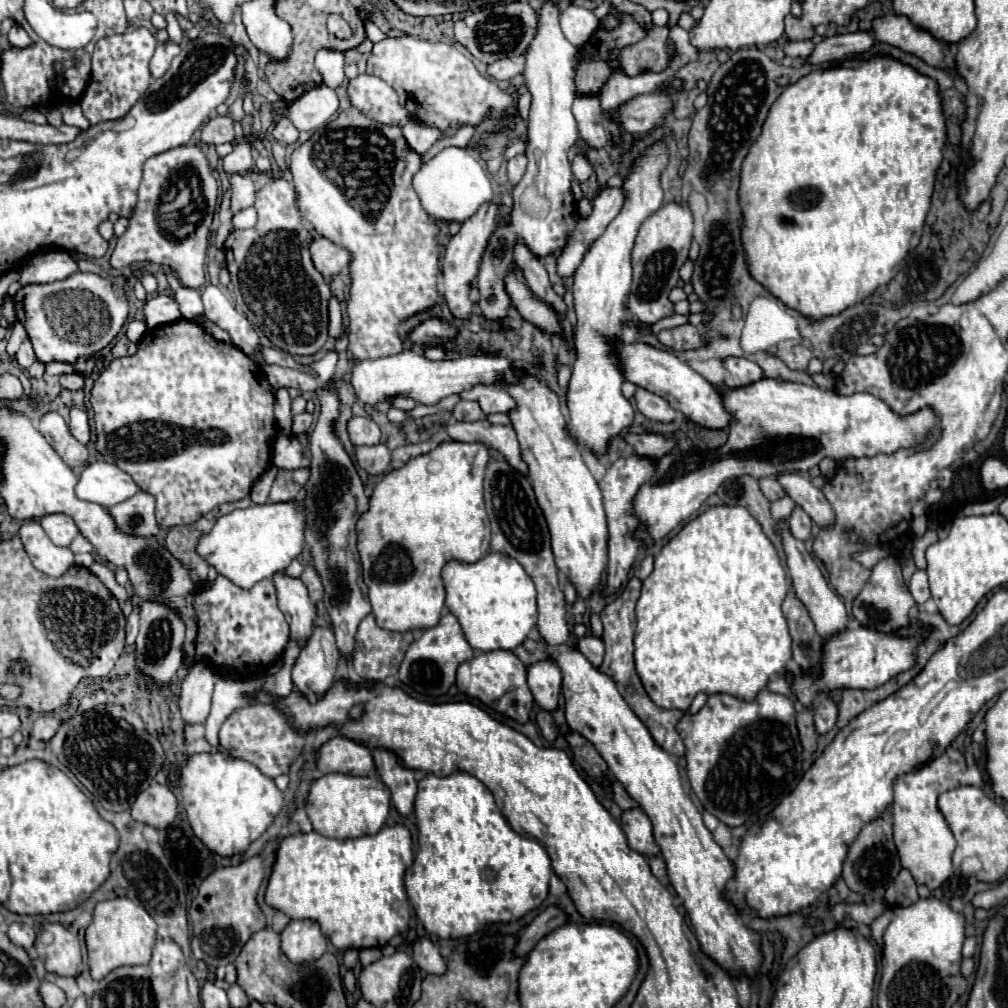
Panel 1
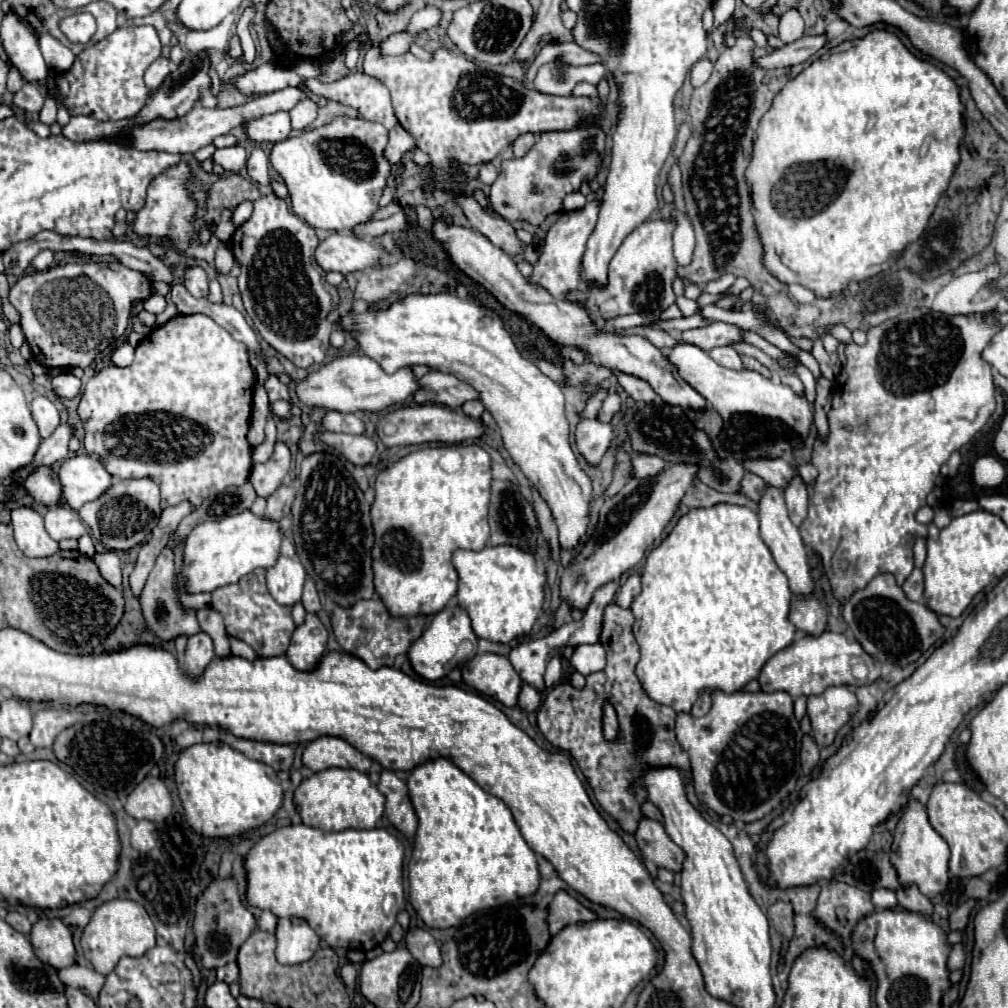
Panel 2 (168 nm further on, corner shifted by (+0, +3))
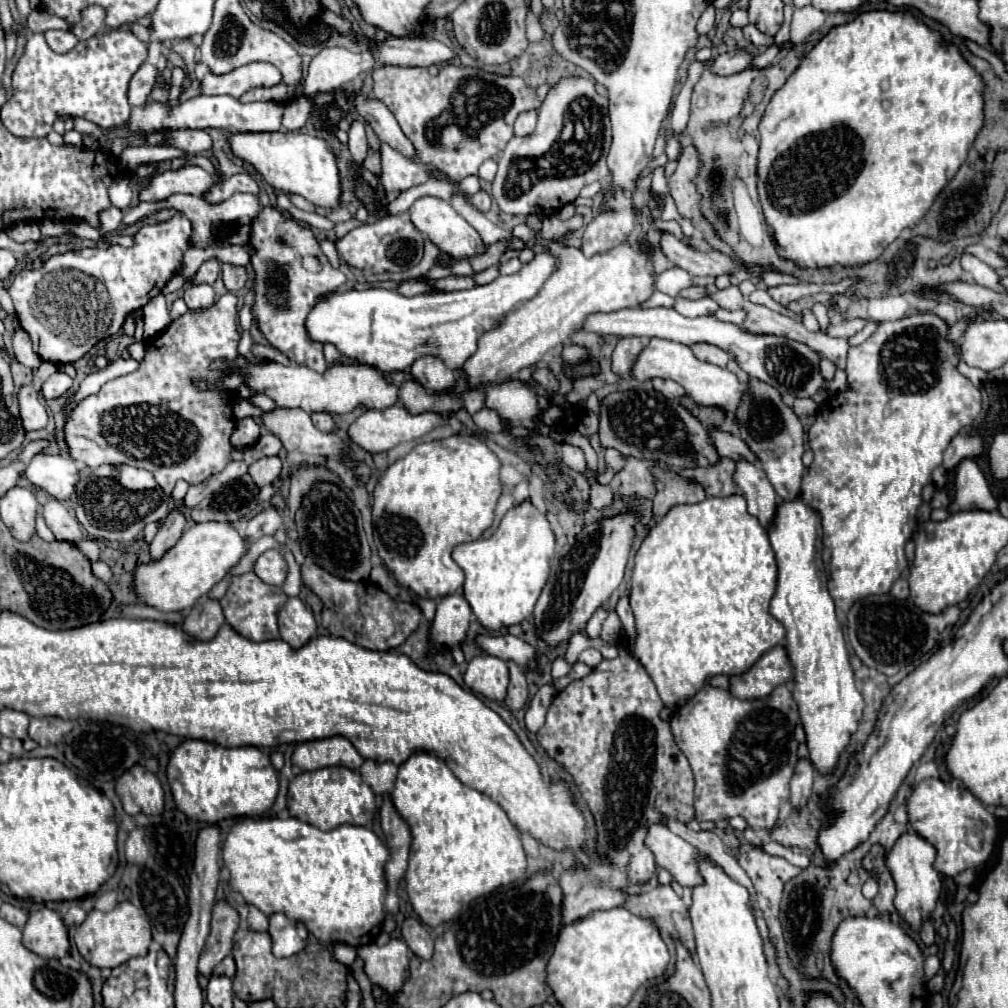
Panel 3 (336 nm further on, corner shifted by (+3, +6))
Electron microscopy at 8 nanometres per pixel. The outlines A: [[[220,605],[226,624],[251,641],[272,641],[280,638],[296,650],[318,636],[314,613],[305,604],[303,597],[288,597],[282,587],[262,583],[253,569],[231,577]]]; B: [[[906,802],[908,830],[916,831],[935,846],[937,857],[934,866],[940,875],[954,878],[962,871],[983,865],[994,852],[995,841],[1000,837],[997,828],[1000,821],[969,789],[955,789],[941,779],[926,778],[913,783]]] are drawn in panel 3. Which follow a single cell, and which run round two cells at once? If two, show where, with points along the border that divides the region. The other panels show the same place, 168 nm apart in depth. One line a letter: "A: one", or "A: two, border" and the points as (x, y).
A: two, border (288, 597), (278, 610), (277, 624), (280, 637)
B: one

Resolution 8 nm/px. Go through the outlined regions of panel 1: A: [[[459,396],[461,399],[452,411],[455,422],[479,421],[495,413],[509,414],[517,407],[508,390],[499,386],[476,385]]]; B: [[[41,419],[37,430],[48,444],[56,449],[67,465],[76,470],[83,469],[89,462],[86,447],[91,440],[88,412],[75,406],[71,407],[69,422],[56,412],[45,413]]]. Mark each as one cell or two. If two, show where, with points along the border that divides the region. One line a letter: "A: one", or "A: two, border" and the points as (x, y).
A: two, border (461, 398), (474, 400), (487, 415)
B: two, border (68, 422), (68, 430), (86, 445)

